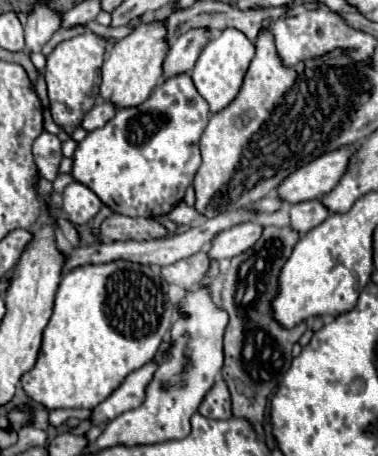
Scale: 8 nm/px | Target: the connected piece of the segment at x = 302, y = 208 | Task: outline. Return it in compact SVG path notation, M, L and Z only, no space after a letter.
M307 200L291 206L291 228L301 236L319 226L329 216L329 210L319 200Z

